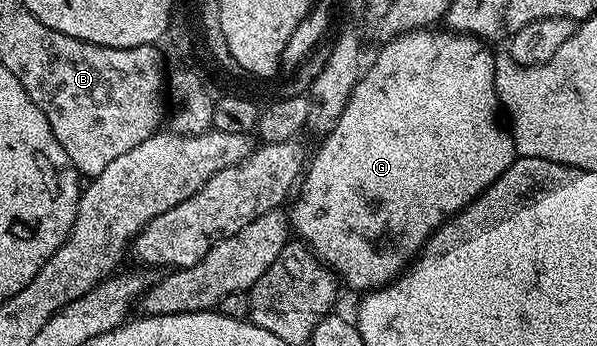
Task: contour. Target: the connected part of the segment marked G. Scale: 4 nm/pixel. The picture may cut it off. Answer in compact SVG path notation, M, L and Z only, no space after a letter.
M416 30L405 32L402 36L388 41L385 48L373 60L373 68L366 67L355 90L351 90L351 98L339 114L339 122L333 131L324 137L321 149L317 157L310 159L307 171L299 184L299 191L292 201L291 228L297 232L302 241L312 248L316 256L321 257L334 273L339 277L340 283L349 288L354 288L357 294L364 294L374 288L383 288L386 284L392 284L410 264L414 256L420 252L426 240L441 227L445 221L451 219L457 213L464 210L472 200L483 190L499 179L506 170L512 166L515 159L513 138L508 127L503 126L502 117L499 115L499 101L497 87L495 86L495 52L486 41L479 36L471 36L463 32L444 30L445 32L433 32L437 30Z

